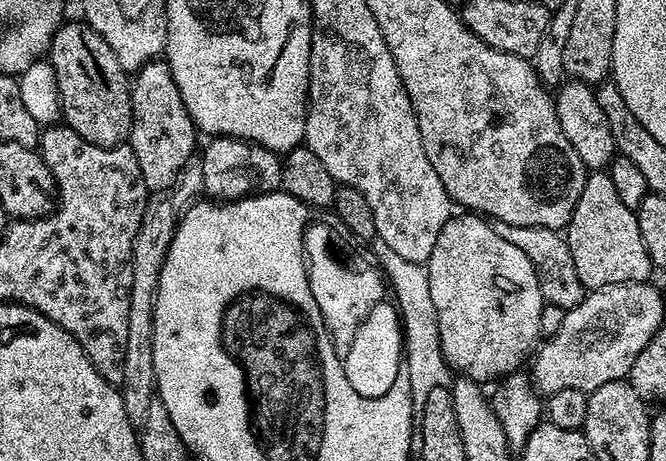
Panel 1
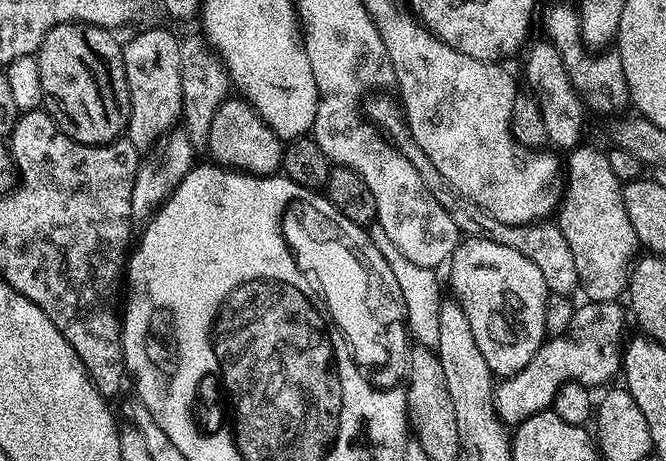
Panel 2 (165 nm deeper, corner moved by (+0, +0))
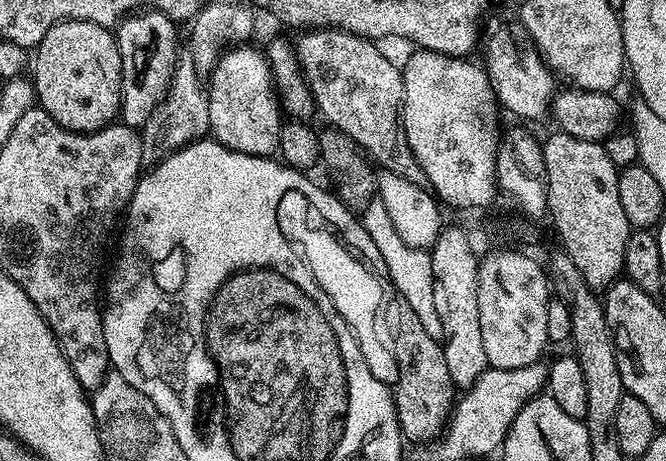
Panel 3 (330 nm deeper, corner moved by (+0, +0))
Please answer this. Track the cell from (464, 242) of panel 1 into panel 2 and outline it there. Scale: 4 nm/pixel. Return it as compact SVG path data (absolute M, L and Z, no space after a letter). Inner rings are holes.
M464 238L452 252L450 267L447 269L448 280L452 283L451 295L470 322L470 334L474 334L474 342L478 342L478 350L482 350L482 358L486 358L486 366L490 366L493 377L512 376L539 350L545 343L544 311L548 308L550 293L542 278L542 270L530 262L518 250L510 246L502 246L493 240L483 238Z

